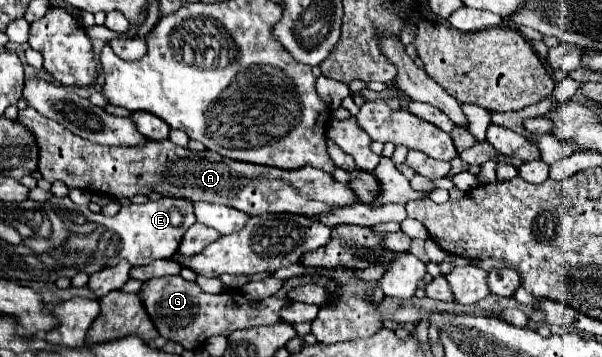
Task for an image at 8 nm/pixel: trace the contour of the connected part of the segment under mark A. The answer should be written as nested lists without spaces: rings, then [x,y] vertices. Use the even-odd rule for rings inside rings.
[[[30,106],[20,110],[18,122],[30,128],[40,146],[40,166],[38,170],[48,182],[62,180],[68,188],[82,188],[90,192],[100,192],[114,196],[118,200],[132,198],[138,194],[158,192],[160,196],[184,198],[190,202],[212,202],[236,208],[250,216],[260,216],[264,212],[280,214],[304,214],[318,216],[334,208],[356,204],[356,194],[342,182],[334,180],[332,174],[314,168],[302,166],[296,170],[280,170],[272,166],[236,162],[224,158],[216,152],[204,150],[194,152],[180,148],[170,140],[148,140],[144,146],[102,146],[78,138],[60,122],[44,118],[38,110]]]

